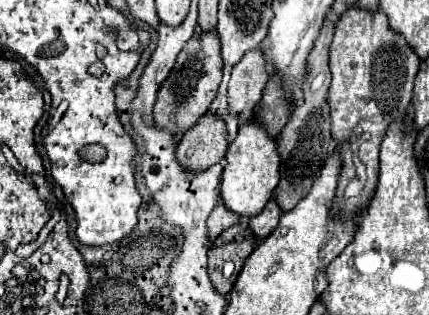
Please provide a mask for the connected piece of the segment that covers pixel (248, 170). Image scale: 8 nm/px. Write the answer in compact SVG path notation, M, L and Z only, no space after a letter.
M245 122L239 128L235 142L227 148L225 160L227 166L223 168L221 194L219 194L223 206L237 216L245 216L245 218L257 216L263 210L263 206L269 202L273 188L277 186L279 180L279 154L275 142L269 140L265 132L261 132L261 128L253 128L253 124Z

